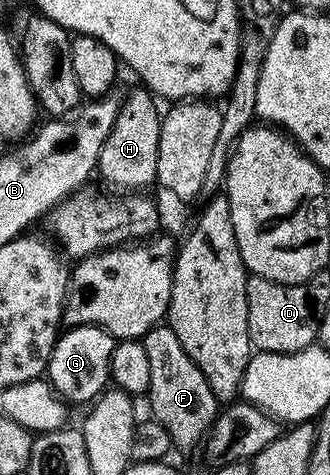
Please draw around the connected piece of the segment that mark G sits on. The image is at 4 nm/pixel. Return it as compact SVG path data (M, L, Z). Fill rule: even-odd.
M72 326L64 329L55 339L55 347L47 361L46 381L51 383L55 393L68 404L94 403L108 389L115 344L116 339L111 337L111 333L100 326Z

